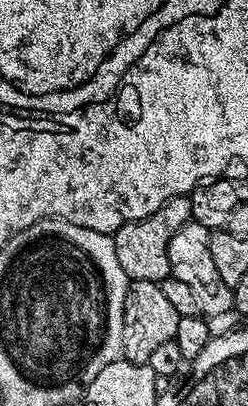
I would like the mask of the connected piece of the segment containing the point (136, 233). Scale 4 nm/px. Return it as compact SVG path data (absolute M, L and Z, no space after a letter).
M182 196L167 200L151 216L143 220L135 220L123 224L117 230L113 231L111 237L115 244L115 256L119 256L119 264L123 272L132 281L147 280L160 284L164 278L170 277L169 268L169 245L175 232L183 228L183 224L191 221L193 209L191 208L191 197Z

